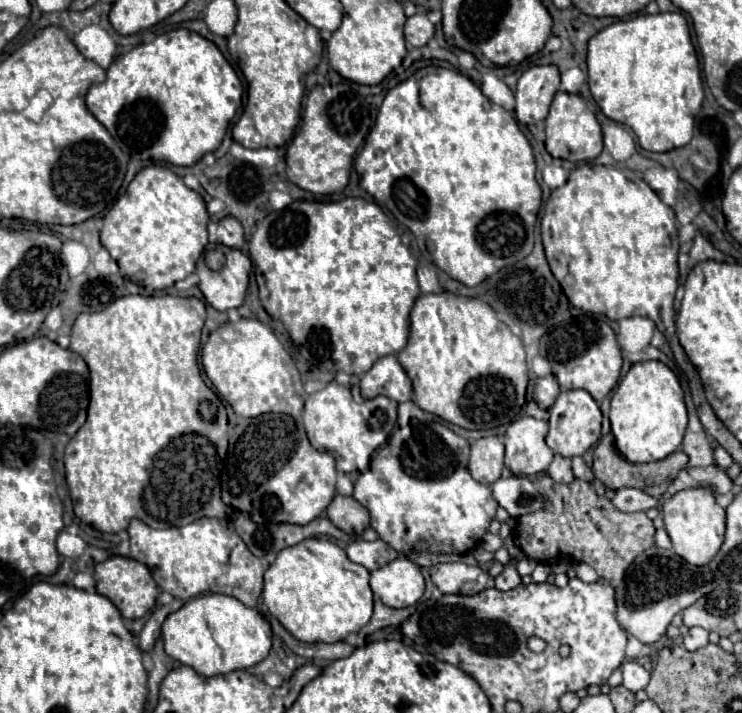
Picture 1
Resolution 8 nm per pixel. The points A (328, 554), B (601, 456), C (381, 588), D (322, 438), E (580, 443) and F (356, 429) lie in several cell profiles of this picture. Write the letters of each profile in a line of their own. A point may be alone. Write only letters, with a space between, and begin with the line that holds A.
A
B
C
D F
E

